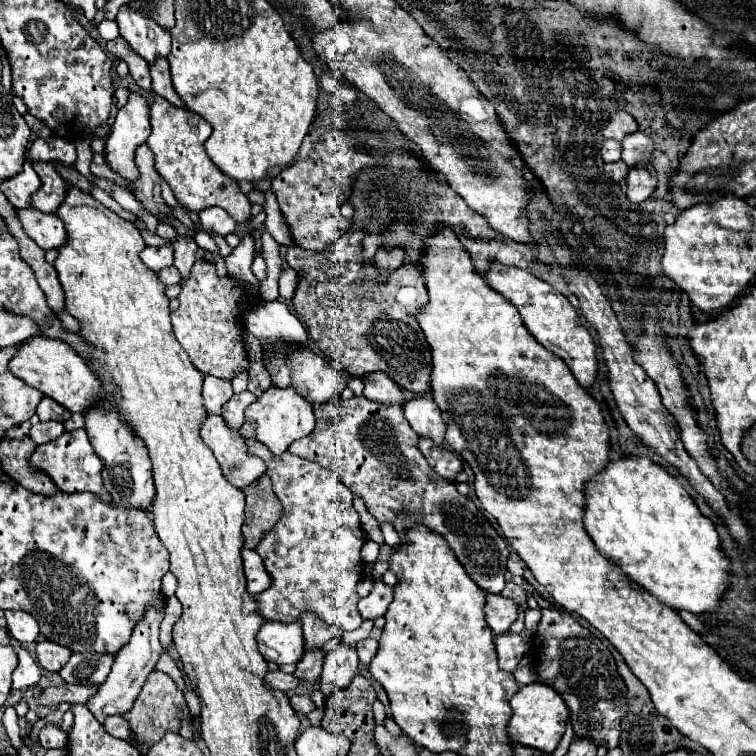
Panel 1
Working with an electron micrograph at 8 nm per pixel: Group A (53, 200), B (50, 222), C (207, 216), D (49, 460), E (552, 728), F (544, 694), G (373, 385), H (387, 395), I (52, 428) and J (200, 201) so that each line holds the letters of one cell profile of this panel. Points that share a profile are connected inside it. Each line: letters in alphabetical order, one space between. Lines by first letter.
A
B
C
D
E F
G H
I
J

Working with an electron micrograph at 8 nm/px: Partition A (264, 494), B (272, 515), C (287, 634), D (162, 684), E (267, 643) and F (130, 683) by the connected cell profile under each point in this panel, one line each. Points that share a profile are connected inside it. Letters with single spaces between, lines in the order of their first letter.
A B
C E
D
F

